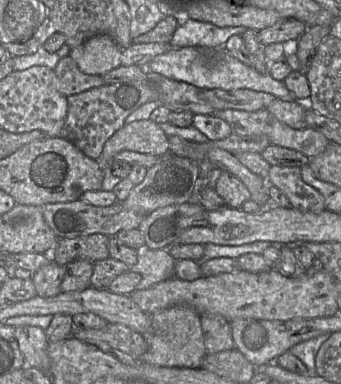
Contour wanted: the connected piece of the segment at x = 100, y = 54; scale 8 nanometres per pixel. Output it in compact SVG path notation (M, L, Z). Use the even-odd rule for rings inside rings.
M99 34L72 48L69 57L83 73L103 76L121 65L122 48L110 36Z

